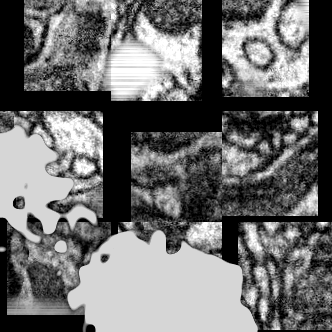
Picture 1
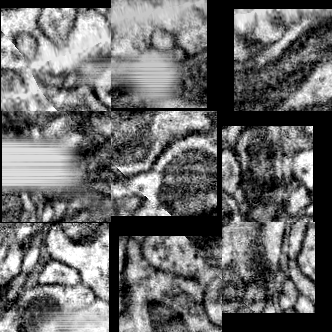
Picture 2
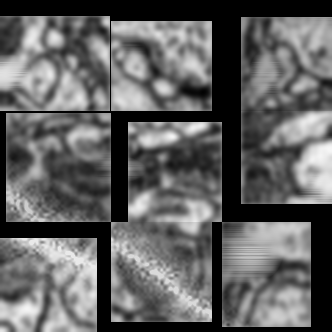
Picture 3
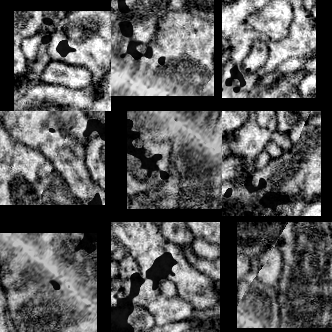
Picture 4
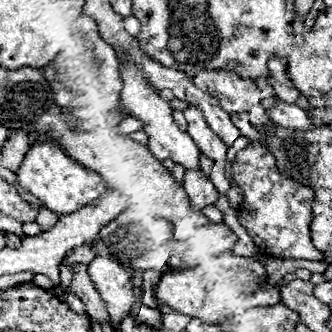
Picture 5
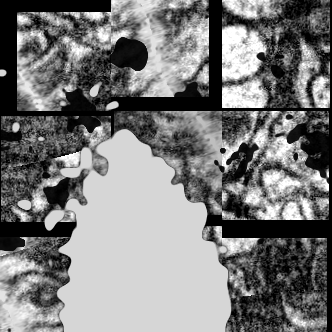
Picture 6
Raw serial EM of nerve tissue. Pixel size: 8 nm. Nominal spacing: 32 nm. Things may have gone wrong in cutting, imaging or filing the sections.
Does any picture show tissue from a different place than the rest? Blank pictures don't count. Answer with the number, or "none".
5

